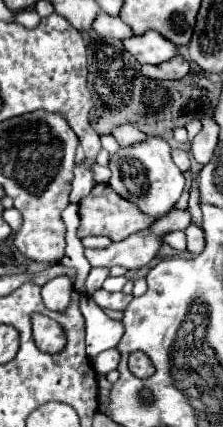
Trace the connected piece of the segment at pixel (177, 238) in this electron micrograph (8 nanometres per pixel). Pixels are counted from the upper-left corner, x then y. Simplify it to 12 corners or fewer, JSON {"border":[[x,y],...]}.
{"border":[[171,231],[163,235],[163,243],[185,251],[185,233]]}

